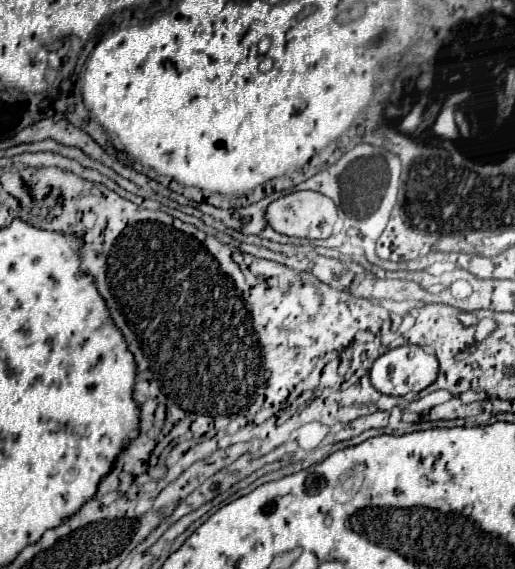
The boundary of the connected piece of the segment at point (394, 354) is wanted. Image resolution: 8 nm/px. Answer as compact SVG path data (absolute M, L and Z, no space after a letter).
M402 345L386 351L374 361L370 369L370 383L384 395L406 395L406 393L420 393L436 379L436 375L438 375L436 355L424 351L418 345Z

